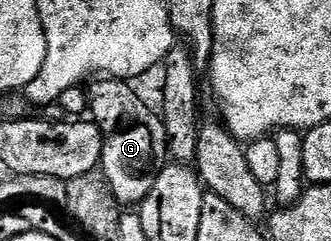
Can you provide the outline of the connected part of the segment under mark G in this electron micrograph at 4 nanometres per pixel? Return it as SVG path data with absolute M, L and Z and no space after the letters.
M98 78L87 89L89 113L94 116L95 125L104 133L100 170L113 196L122 206L141 205L169 155L163 118L131 86L125 79Z

